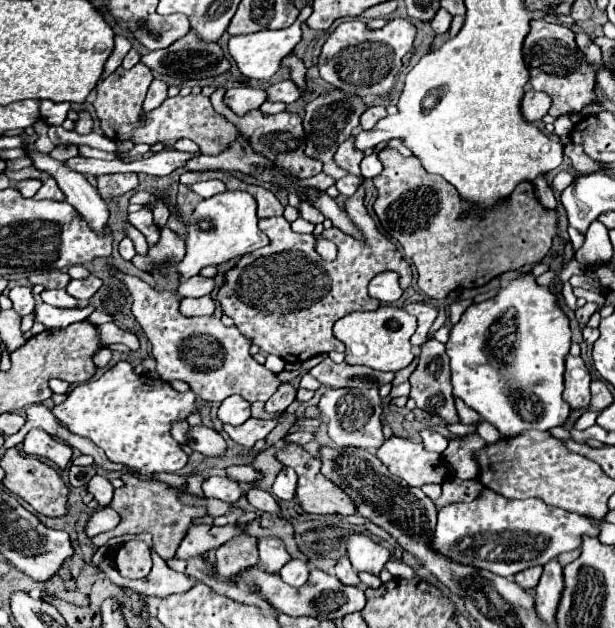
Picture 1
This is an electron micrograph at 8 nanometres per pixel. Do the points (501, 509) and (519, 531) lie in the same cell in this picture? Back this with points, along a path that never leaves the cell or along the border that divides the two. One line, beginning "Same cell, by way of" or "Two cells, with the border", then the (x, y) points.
Same cell, by way of (511, 516)

